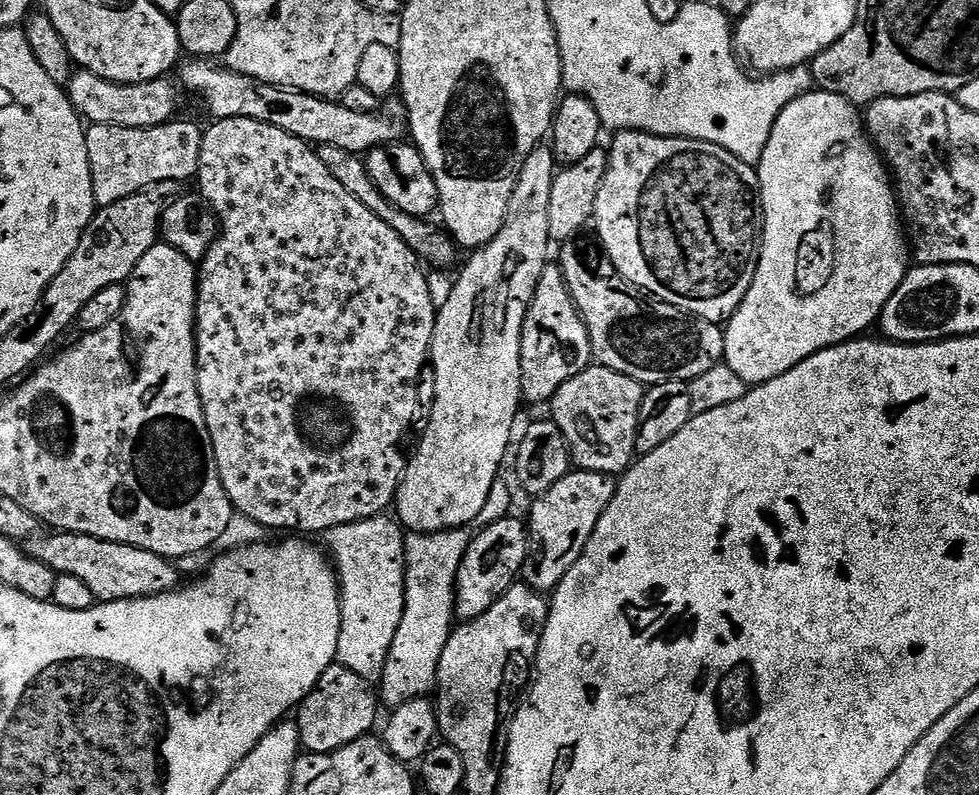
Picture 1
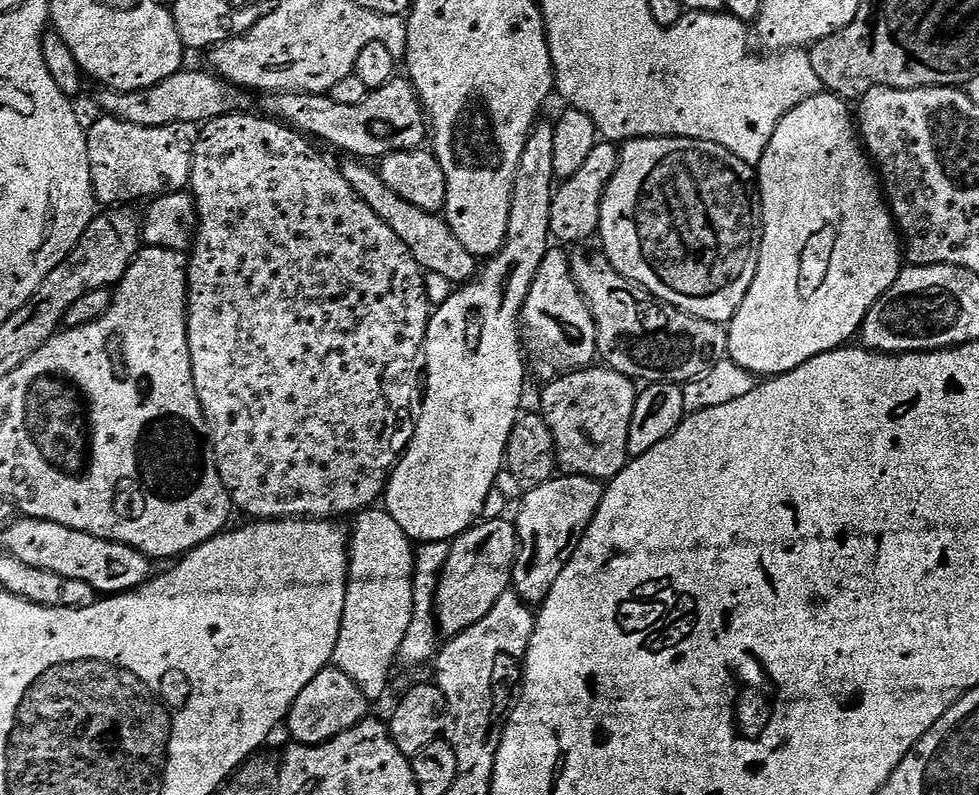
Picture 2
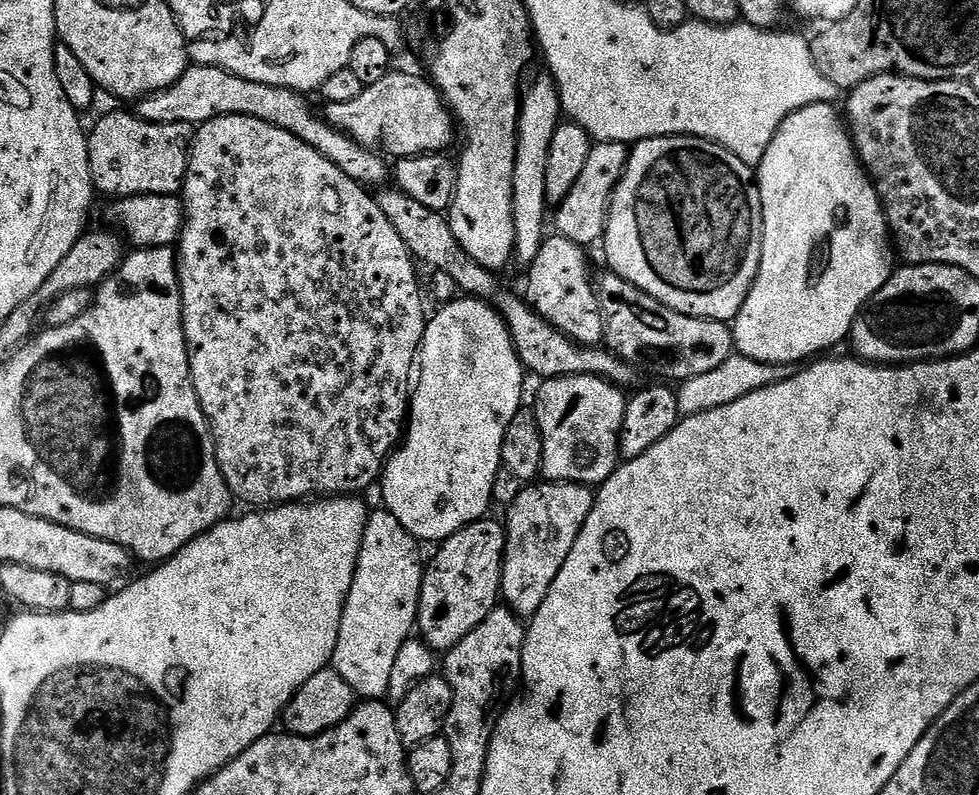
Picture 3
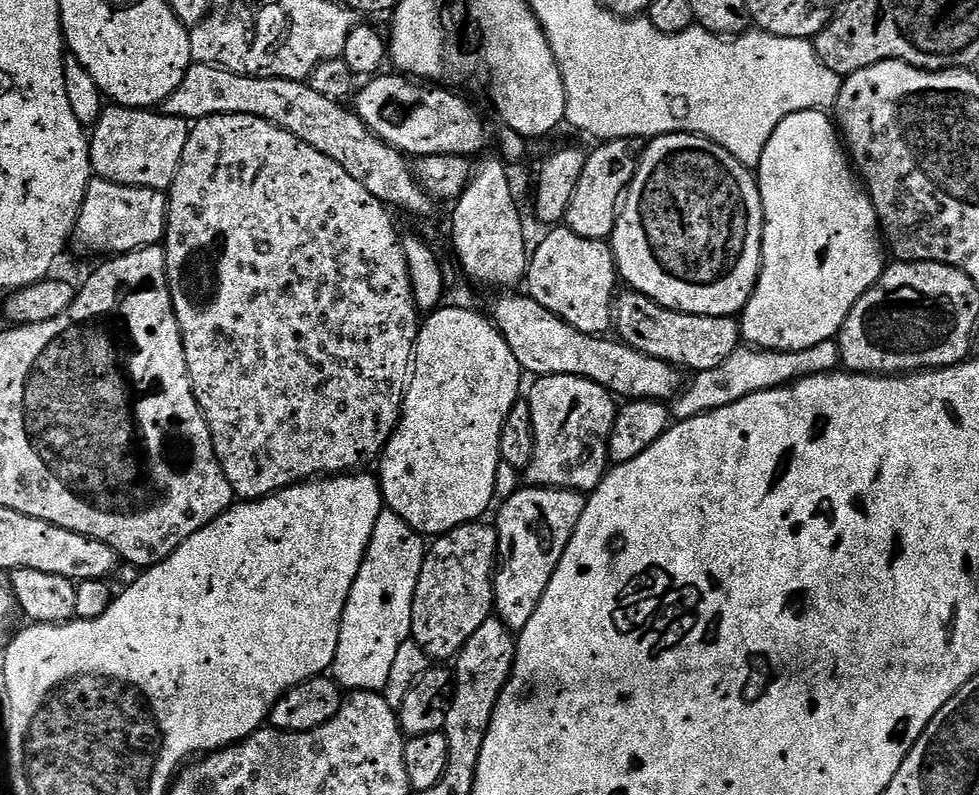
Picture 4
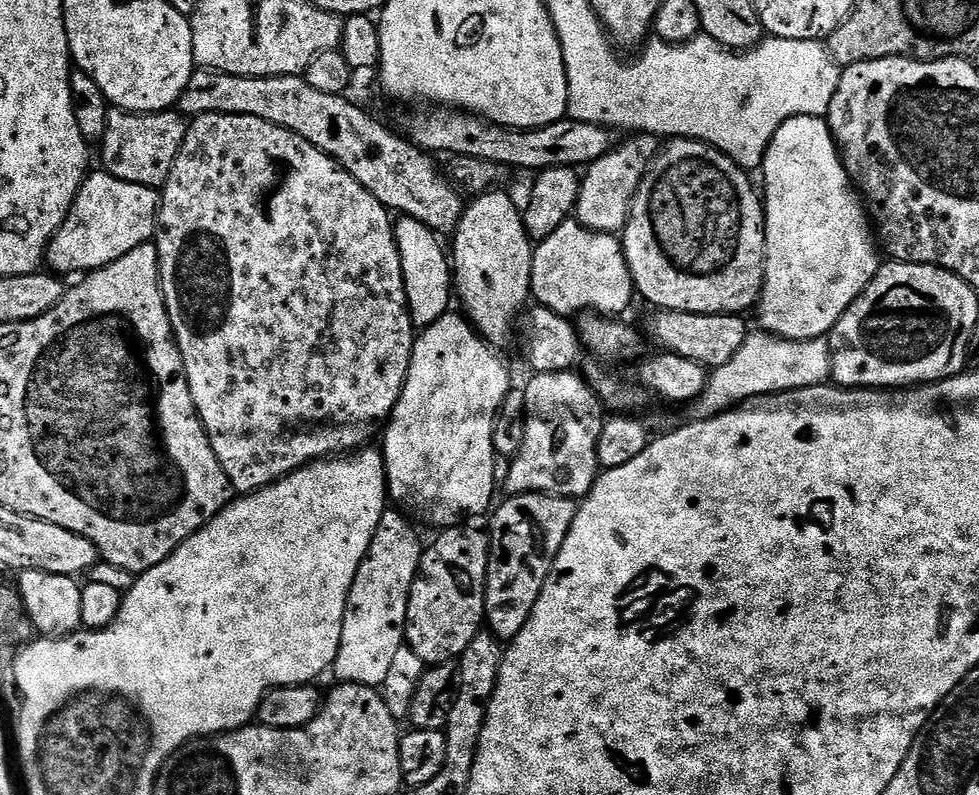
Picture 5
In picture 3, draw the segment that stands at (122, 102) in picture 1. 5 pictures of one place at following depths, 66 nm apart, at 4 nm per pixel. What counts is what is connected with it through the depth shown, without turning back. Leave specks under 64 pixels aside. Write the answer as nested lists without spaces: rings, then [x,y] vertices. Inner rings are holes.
[[[192,64],[178,82],[168,88],[151,92],[149,96],[141,96],[135,101],[134,112],[140,119],[155,124],[191,124],[199,126],[207,120],[219,116],[249,116],[262,122],[270,122],[270,126],[278,126],[294,138],[306,142],[306,146],[314,146],[322,158],[334,162],[342,174],[354,178],[354,182],[365,186],[384,186],[390,180],[390,164],[379,152],[371,152],[362,147],[357,140],[350,139],[345,132],[339,132],[308,105],[309,97],[303,92],[295,92],[282,86],[266,86],[262,82],[250,82],[246,78],[238,78],[238,74],[230,74],[221,68],[211,68],[201,64]]]

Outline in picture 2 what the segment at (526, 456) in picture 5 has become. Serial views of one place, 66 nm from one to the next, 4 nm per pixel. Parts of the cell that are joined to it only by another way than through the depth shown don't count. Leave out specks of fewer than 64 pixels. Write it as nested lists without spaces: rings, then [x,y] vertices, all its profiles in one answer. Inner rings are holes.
[[[596,367],[572,370],[547,381],[540,396],[539,411],[554,434],[559,471],[607,482],[613,480],[630,459],[630,418],[634,418],[638,388],[630,377],[618,374],[613,368]]]

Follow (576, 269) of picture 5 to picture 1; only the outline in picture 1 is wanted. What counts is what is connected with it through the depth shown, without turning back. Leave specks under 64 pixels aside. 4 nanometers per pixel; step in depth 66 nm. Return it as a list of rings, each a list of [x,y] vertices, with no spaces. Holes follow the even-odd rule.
[[[549,262],[538,278],[534,298],[524,316],[520,343],[520,395],[532,404],[547,405],[552,395],[570,378],[582,374],[592,363],[590,334],[570,298],[559,263]]]

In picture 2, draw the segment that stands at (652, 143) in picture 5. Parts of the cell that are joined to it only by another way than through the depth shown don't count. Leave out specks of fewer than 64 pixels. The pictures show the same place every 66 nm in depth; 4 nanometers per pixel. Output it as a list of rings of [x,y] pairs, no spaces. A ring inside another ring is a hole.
[[[597,142],[590,150],[586,163],[575,171],[569,180],[563,181],[552,193],[548,231],[561,240],[564,246],[576,246],[597,235],[600,231],[600,207],[606,186],[614,178],[614,170],[620,161],[620,148],[612,142]]]

